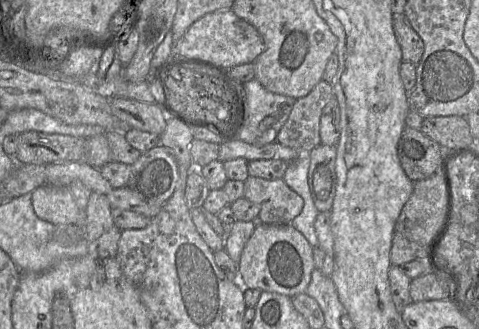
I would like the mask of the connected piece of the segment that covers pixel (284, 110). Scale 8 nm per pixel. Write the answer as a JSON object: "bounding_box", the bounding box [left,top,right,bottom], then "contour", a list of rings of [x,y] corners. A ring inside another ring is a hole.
{"bounding_box":[230,78,296,146],"contour":[[[253,78],[238,89],[242,116],[238,127],[230,140],[239,140],[255,146],[265,146],[277,142],[277,135],[292,110],[296,99],[272,93]],[[267,116],[276,118],[276,122],[267,130],[260,131],[259,123]]]}

